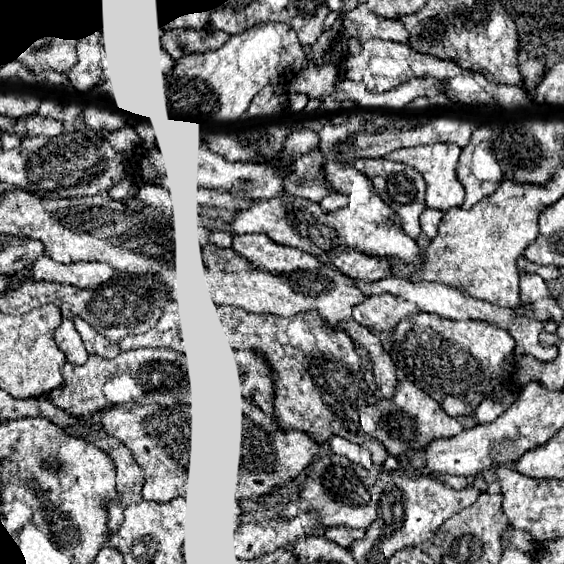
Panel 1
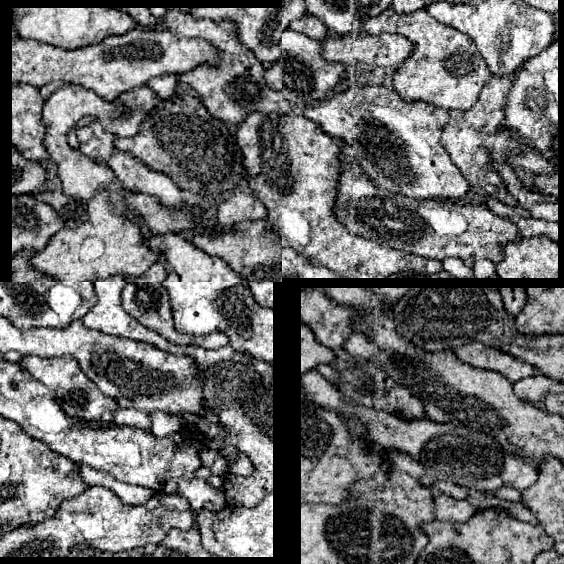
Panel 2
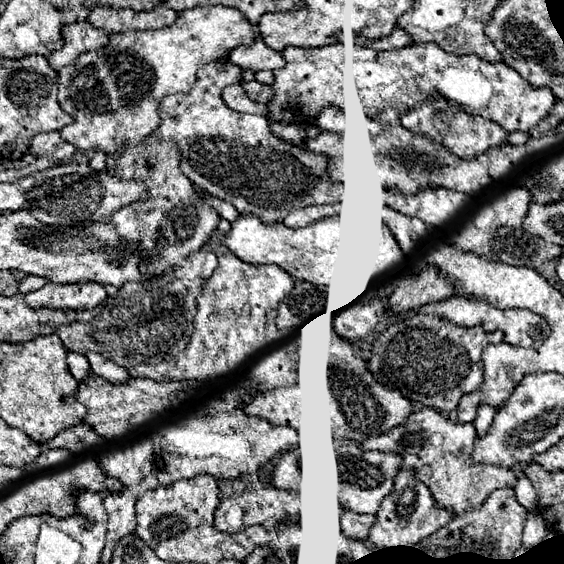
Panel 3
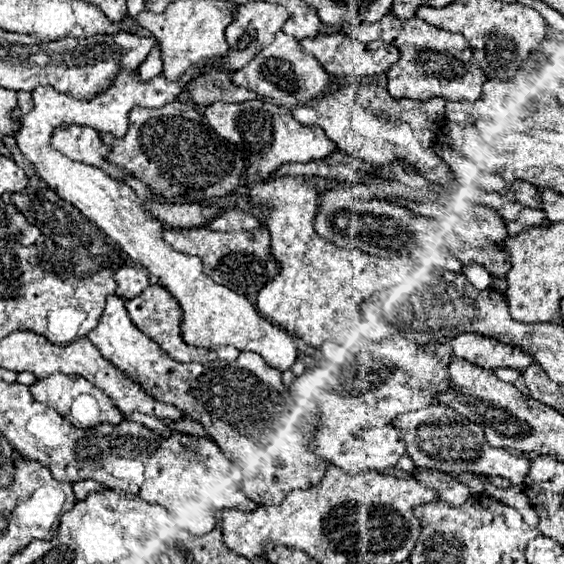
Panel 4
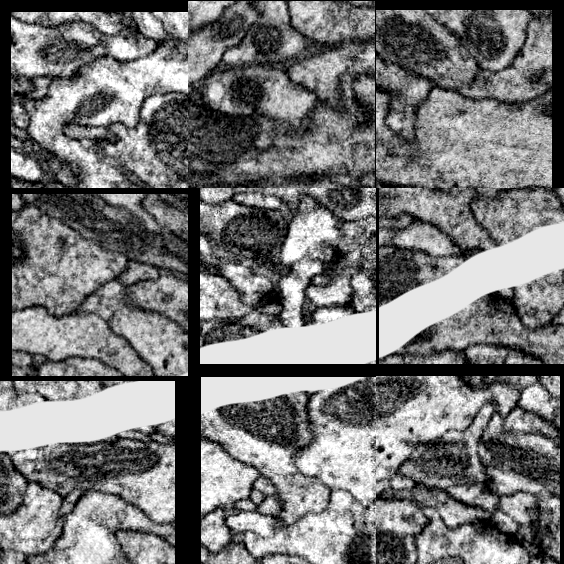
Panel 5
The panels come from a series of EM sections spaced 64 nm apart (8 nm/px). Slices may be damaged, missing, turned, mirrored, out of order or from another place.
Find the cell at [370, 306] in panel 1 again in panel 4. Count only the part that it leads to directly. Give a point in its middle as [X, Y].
[234, 220]

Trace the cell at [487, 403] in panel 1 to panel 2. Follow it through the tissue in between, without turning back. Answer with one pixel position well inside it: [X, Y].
[165, 86]

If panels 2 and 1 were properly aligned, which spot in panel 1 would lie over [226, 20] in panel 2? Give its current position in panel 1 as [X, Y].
[438, 497]

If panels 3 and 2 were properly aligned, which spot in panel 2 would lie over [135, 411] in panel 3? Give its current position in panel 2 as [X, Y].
[453, 233]

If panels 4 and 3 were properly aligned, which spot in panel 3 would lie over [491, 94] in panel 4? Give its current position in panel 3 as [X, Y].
[129, 522]

